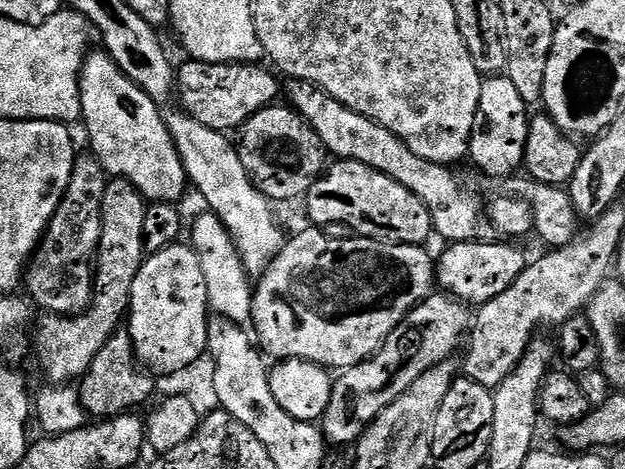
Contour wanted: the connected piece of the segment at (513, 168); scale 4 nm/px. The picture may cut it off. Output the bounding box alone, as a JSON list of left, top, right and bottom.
[468,74,530,181]

